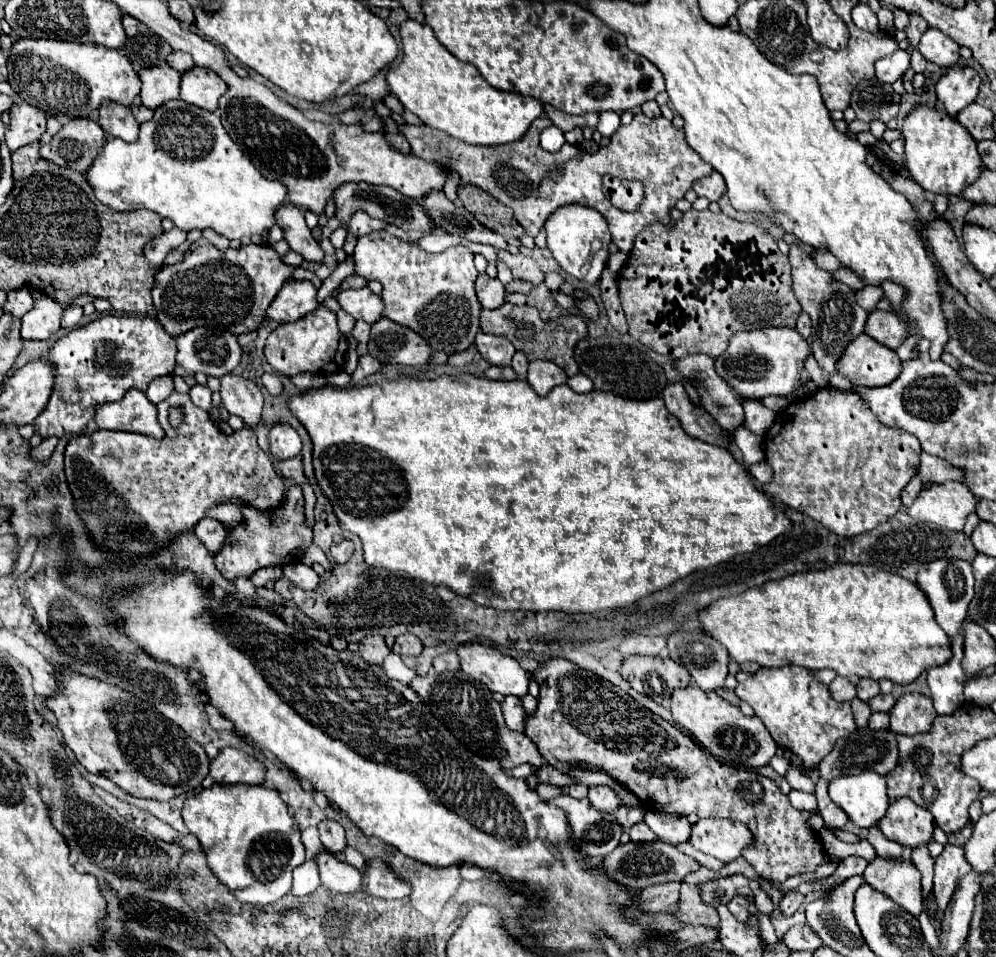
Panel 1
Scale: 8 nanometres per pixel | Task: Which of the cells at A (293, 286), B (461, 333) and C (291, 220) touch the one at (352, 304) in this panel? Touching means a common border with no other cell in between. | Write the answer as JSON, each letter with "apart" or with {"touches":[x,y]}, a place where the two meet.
{"A":"apart","B":{"touches":[383,303]},"C":"apart"}

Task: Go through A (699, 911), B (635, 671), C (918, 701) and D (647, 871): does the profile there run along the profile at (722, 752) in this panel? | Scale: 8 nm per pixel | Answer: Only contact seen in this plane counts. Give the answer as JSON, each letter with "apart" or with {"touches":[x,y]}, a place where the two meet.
{"A":"apart","B":{"touches":[676,689]},"C":"apart","D":"apart"}

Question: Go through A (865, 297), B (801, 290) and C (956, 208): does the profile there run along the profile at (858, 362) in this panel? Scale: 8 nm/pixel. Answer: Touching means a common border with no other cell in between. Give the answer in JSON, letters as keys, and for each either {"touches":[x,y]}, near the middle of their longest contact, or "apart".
{"A":"apart","B":{"touches":[844,351]},"C":"apart"}

